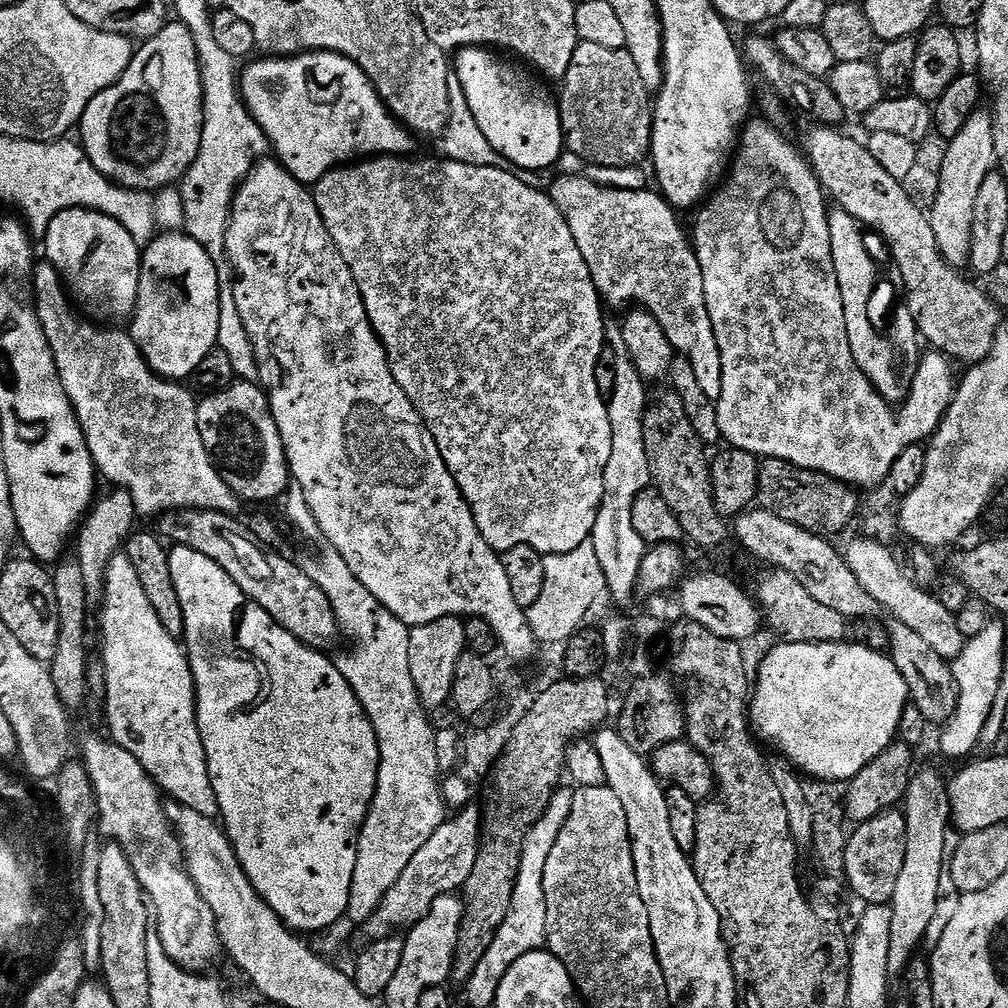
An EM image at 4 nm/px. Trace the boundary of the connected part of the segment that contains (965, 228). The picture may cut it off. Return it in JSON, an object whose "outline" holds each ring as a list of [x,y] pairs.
{"outline":[[[978,110],[968,119],[966,126],[962,126],[959,134],[947,141],[941,168],[941,186],[937,200],[930,209],[930,219],[944,260],[957,270],[969,263],[974,202],[978,202],[978,190],[982,190],[982,182],[986,182],[988,173],[997,163],[994,140],[993,117],[987,111]]]}

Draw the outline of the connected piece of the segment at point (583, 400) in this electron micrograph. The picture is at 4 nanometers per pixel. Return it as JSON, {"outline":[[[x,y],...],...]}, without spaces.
{"outline":[[[377,154],[371,158],[361,159],[359,162],[349,163],[347,166],[333,168],[332,171],[327,172],[322,179],[317,180],[314,185],[314,195],[320,216],[324,219],[326,230],[330,234],[334,246],[342,254],[346,266],[354,274],[354,282],[360,291],[360,297],[364,303],[368,320],[372,323],[372,329],[376,331],[376,337],[380,339],[381,344],[384,345],[385,350],[388,352],[390,370],[394,374],[398,386],[402,386],[406,398],[410,398],[410,402],[418,410],[418,414],[421,418],[423,418],[424,424],[428,427],[428,433],[434,438],[434,442],[438,446],[438,450],[442,454],[442,458],[446,462],[450,474],[454,477],[456,484],[460,488],[460,493],[464,495],[464,499],[467,500],[468,505],[472,507],[474,522],[478,526],[478,530],[482,534],[482,538],[485,542],[487,542],[497,554],[509,552],[511,548],[517,548],[523,544],[530,546],[534,551],[544,556],[566,554],[570,550],[578,550],[578,546],[589,543],[592,531],[594,530],[594,522],[598,518],[598,510],[600,509],[602,494],[604,493],[606,462],[610,462],[610,450],[612,449],[610,414],[608,413],[605,397],[602,395],[598,382],[596,381],[596,367],[600,361],[600,355],[606,351],[605,309],[602,307],[600,292],[596,289],[592,281],[590,266],[586,266],[586,258],[582,258],[582,250],[578,250],[578,242],[574,242],[574,234],[570,234],[570,226],[566,226],[566,218],[562,218],[558,206],[554,206],[551,195],[549,195],[547,191],[539,192],[538,189],[531,188],[526,181],[519,180],[519,178],[515,176],[515,174],[517,175],[515,171],[509,170],[507,167],[504,167],[505,169],[495,168],[495,163],[492,162],[487,164],[463,164],[462,162],[454,162],[453,160],[444,158],[441,159],[442,162],[439,164],[436,160],[408,159],[412,158],[409,158],[407,155],[390,156],[387,154]]]}

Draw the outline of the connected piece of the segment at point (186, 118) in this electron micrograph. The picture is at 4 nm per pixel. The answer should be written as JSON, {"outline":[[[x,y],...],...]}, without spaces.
{"outline":[[[170,22],[155,36],[135,49],[130,66],[117,84],[102,90],[86,106],[78,125],[79,143],[90,162],[113,184],[135,192],[159,193],[159,188],[179,185],[190,170],[202,146],[204,125],[204,87],[200,77],[200,59],[190,30],[179,22]]]}

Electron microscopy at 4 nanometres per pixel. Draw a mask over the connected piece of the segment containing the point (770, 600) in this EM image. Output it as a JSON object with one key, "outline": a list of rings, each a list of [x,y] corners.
{"outline":[[[768,570],[764,581],[760,584],[758,603],[763,619],[780,635],[779,639],[786,644],[834,644],[845,639],[849,631],[849,621],[838,610],[830,610],[830,606],[822,606],[794,578],[794,574],[786,574],[779,570]]]}

